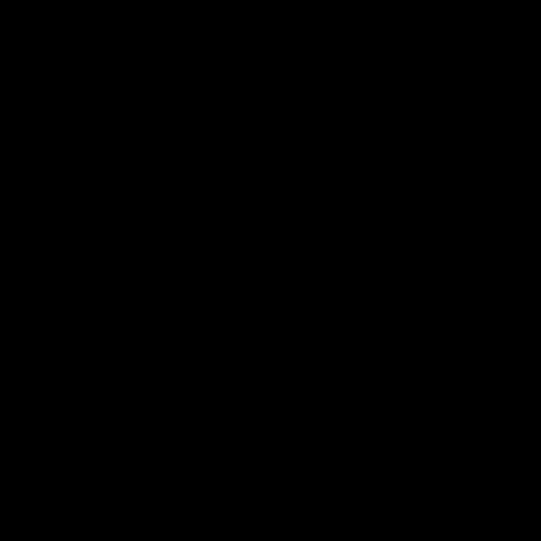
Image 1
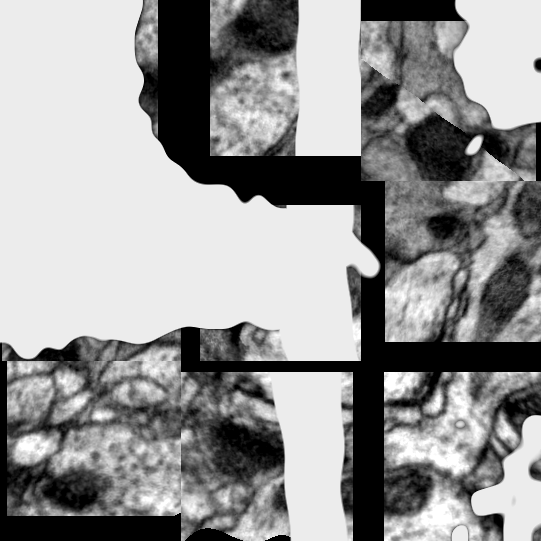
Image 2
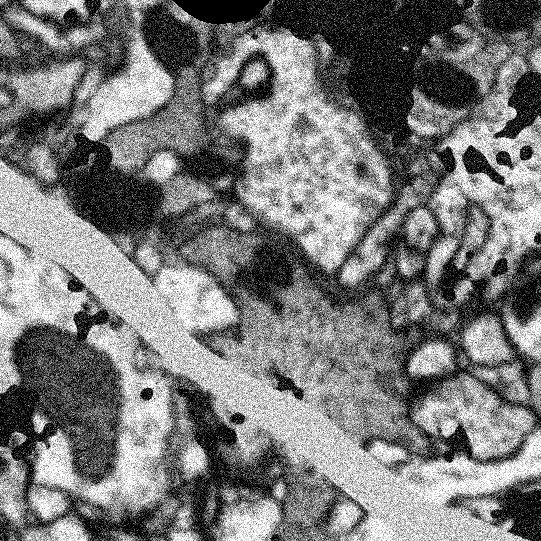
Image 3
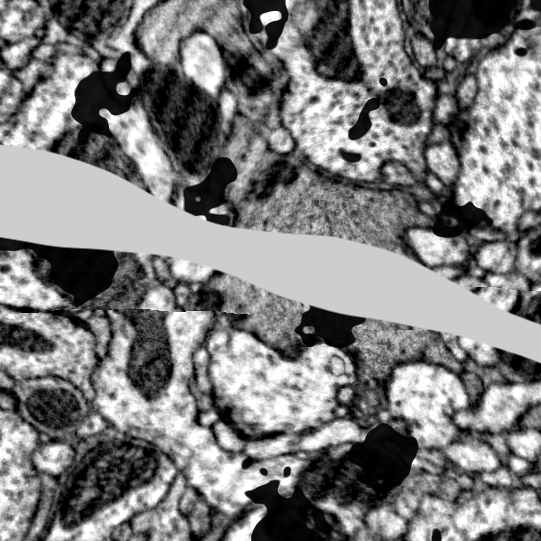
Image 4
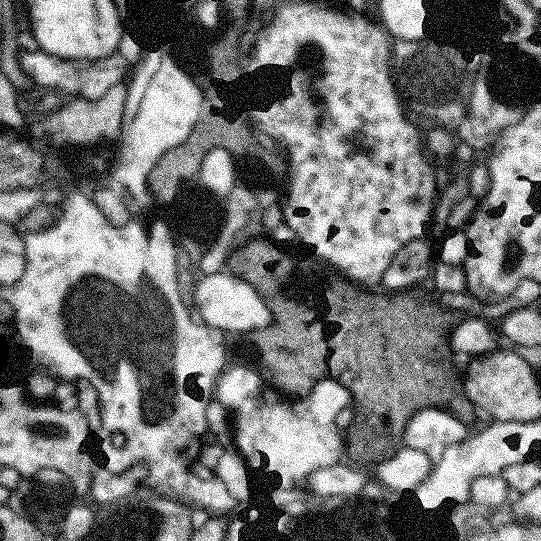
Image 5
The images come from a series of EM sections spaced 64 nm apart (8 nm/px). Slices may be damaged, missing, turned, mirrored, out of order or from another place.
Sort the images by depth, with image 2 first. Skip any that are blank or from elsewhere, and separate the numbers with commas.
2, 4, 5, 3

